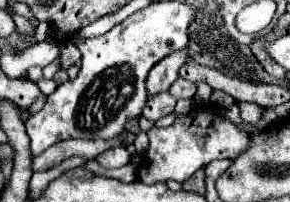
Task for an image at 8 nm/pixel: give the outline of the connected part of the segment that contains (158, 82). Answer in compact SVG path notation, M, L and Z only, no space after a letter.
M182 49L180 53L172 53L170 57L162 59L160 63L156 63L150 69L150 75L146 79L148 99L162 93L162 91L168 91L172 87L172 83L178 79L178 69L180 69L182 61L188 61L186 49Z

